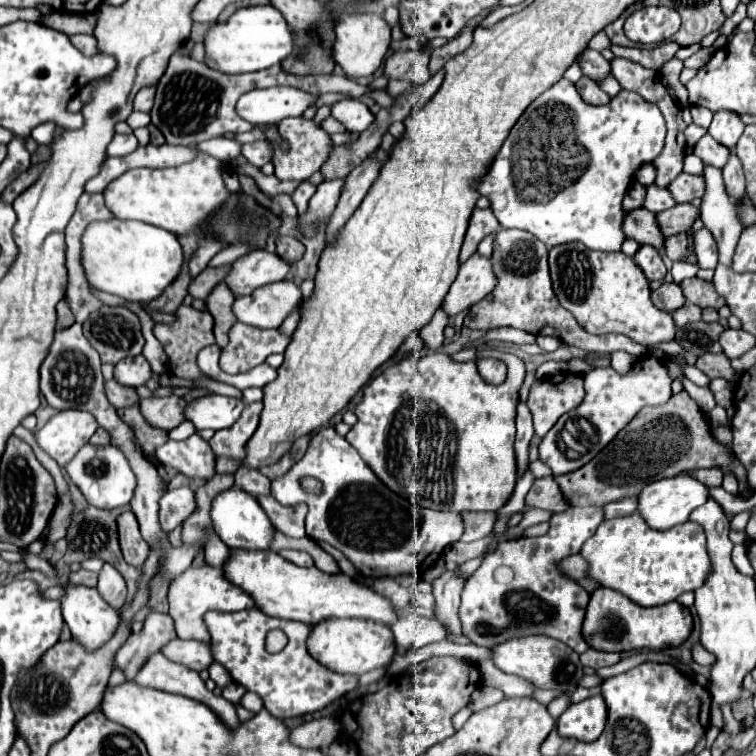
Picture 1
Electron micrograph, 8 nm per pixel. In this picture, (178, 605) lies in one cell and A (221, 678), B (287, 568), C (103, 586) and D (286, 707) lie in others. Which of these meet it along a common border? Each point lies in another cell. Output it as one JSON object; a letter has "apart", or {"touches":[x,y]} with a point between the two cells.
{"A":"apart","B":{"touches":[239,587]},"C":"apart","D":{"touches":[222,612]}}

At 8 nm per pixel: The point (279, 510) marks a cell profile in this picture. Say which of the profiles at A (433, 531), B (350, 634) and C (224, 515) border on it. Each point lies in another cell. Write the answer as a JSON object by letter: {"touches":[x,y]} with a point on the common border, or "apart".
{"A":{"touches":[293,506]},"B":"apart","C":{"touches":[266,514]}}

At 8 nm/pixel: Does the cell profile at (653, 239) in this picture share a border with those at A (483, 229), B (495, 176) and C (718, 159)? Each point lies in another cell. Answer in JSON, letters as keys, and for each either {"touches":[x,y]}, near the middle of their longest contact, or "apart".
{"A":"apart","B":{"touches":[621,225]},"C":"apart"}

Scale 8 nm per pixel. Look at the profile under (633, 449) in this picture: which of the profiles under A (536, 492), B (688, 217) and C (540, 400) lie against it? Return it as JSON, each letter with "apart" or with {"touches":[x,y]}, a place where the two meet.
{"A":{"touches":[561,492]},"B":"apart","C":"apart"}

